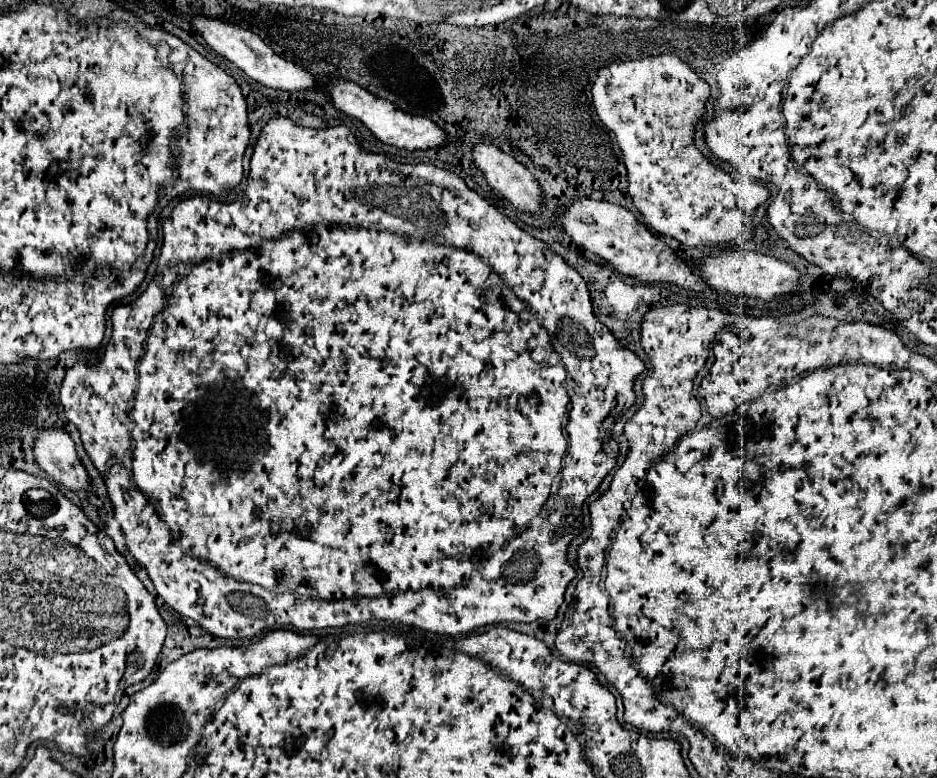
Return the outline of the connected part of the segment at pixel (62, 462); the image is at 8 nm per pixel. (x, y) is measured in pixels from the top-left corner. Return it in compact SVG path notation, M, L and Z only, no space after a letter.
M47 429L35 435L33 455L37 465L57 483L75 489L89 489L89 475L81 465L71 435L63 429Z

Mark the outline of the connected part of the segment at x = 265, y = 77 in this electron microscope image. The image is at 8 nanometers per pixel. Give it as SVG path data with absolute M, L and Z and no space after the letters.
M201 15L191 17L191 25L203 35L203 39L207 41L207 45L211 49L215 49L221 57L229 59L231 63L235 63L253 81L257 81L265 87L281 89L281 91L311 91L317 87L315 77L307 69L303 69L301 65L295 65L293 61L279 57L259 35L255 35L255 33L251 33L239 25L233 25L233 23L227 23L221 19L207 19Z

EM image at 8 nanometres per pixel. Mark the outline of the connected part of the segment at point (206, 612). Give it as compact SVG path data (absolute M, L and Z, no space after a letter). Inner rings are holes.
M279 115L279 117L273 117L273 119L269 119L269 121L267 121L267 123L265 123L265 125L263 125L263 129L261 129L261 135L259 135L259 139L257 139L257 145L255 145L255 151L253 151L253 157L251 157L251 169L249 169L249 179L247 179L247 187L245 187L245 195L243 195L243 199L240 199L240 200L237 200L237 201L233 201L233 203L223 203L223 202L218 202L218 201L213 201L213 200L211 200L211 199L210 199L210 198L208 198L208 197L206 197L206 196L203 196L203 195L195 195L195 197L189 197L189 199L185 199L185 201L179 201L179 203L177 203L177 205L175 205L175 209L173 209L173 211L171 211L171 215L169 215L169 217L167 217L167 219L165 219L165 221L163 221L163 235L165 235L165 237L163 237L163 247L161 247L161 255L159 255L159 257L157 257L157 271L155 271L155 277L153 277L153 281L151 281L151 283L149 283L149 287L147 287L147 289L145 289L145 291L143 291L143 293L141 293L141 295L139 295L139 297L137 297L137 299L135 299L135 301L131 301L131 303L125 303L125 305L117 305L117 307L115 307L115 309L113 309L113 313L111 313L111 323L113 323L113 335L111 335L111 339L109 339L109 343L107 343L107 347L105 347L105 353L103 353L103 359L101 359L101 361L99 361L99 363L97 363L97 365L95 365L95 363L89 363L89 361L83 361L83 363L81 363L81 361L77 361L77 363L75 363L75 365L73 365L73 367L71 367L71 369L67 369L67 375L65 375L65 379L63 379L63 391L61 391L61 389L59 389L59 397L61 397L61 405L63 405L63 409L65 409L65 417L67 417L67 419L69 419L69 421L71 421L71 423L73 423L73 425L75 425L75 427L77 427L77 429L79 429L79 433L81 433L81 441L83 441L83 447L85 447L85 451L87 451L87 455L89 455L89 459L91 459L91 461L93 461L93 465L95 465L95 467L97 467L97 471L99 471L99 473L101 473L101 477L103 477L103 481L105 481L105 485L107 485L107 497L109 497L109 501L111 501L111 505L113 505L113 517L115 517L115 521L117 521L117 523L119 523L119 527L121 527L121 533L123 533L123 535L125 535L125 543L127 543L127 549L129 549L129 551L131 551L131 555L133 555L133 557L135 557L135 559L137 559L137 563L139 563L139 565L141 565L141 567L145 567L145 569L147 569L147 573L149 573L149 577L151 577L151 581L153 581L153 583L155 583L155 589L157 589L157 595L159 595L159 597L163 597L163 601L165 601L165 603L167 603L167 605L169 605L169 607L171 607L171 609L175 609L175 611L177 611L177 613L179 613L179 615L183 615L183 617L189 617L189 619L193 619L193 621L197 621L197 623L199 623L199 625L201 625L201 627L203 627L203 629L205 629L205 631L209 631L209 633L211 633L211 635L215 635L215 637L225 637L225 639L239 639L239 637L241 637L241 639L251 639L251 637L255 637L255 635L257 635L257 633L261 633L261 631L267 631L267 629L271 629L271 627L273 627L273 629L275 629L275 627L295 627L295 629L299 629L299 631L309 631L309 629L323 629L323 627L343 627L343 625L349 625L349 623L359 623L359 621L367 621L367 619L385 619L385 621L399 621L399 623L405 623L405 625L415 625L415 627L419 627L419 629L425 629L425 631L433 631L433 633L445 633L445 635L453 635L453 637L455 637L455 635L465 635L465 633L471 633L471 631L475 631L475 629L479 629L479 627L485 627L485 625L495 625L495 623L503 623L503 621L517 621L517 623L533 623L533 621L537 621L537 619L545 619L545 621L551 621L551 619L553 619L553 617L555 617L555 613L557 613L557 609L559 609L559 607L561 607L561 603L563 603L563 593L565 593L565 589L567 589L567 585L569 585L569 581L571 581L571 579L573 579L573 577L575 577L575 569L573 569L573 567L571 567L571 565L569 565L569 563L567 563L567 547L569 547L569 543L571 543L571 539L575 539L575 537L579 537L579 535L581 535L581 531L583 531L583 519L581 519L581 503L583 503L583 499L585 499L585 497L589 497L589 495L591 495L591 493L593 493L593 491L595 491L595 489L597 489L597 487L599 487L599 483L601 483L601 481L603 481L603 479L605 479L605 477L607 477L607 473L609 473L609 471L611 471L611 469L613 469L613 467L615 467L615 465L617 465L617 457L619 457L619 443L617 443L617 441L613 441L613 439L611 439L611 437L609 437L609 435L607 435L607 433L605 433L605 431L603 431L603 423L605 423L605 419L607 419L607 417L609 417L609 413L611 413L611 411L613 411L613 409L615 409L615 405L617 405L617 397L619 397L619 395L627 395L627 399L635 399L635 391L633 391L633 385L635 385L635 379L637 379L637 377L639 377L639 375L641 375L641 373L643 373L643 371L647 371L647 367L645 367L645 363L643 363L643 361L641 361L641 359L639 359L639 357L637 357L637 355L635 355L635 353L633 353L633 351L629 351L629 349L625 349L625 347L623 347L623 345L621 345L621 343L619 343L619 341L617 341L617 339L615 339L615 335L613 335L613 333L611 333L611 331L609 331L609 329L607 329L607 327L605 327L605 325L601 325L601 323L599 323L599 321L597 321L597 317L595 317L595 315L593 315L593 307L591 307L591 297L589 297L589 289L587 289L587 283L585 283L585 281L583 281L583 277L581 277L581 275L579 275L579 273L577 273L577 271L575 271L575 269L573 269L573 267L571 267L571 265L567 265L567 263L565 263L565 261L563 261L563 259L561 259L561 257L559 257L559 255L555 255L555 253L553 253L553 251L551 251L551 249L549 249L549 245L545 245L545 243L543 243L543 241L539 241L539 239L535 239L535 237L531 237L531 235L529 235L529 233L525 233L525 231L523 231L523 229L519 229L519 227L517 227L517 225L515 225L515 223L513 223L513 221L511 221L511 219L509 219L509 217L507 217L507 215L503 215L503 213L499 213L499 211L497 211L497 209L495 209L495 207L493 207L493 205L489 205L489 203L487 203L487 201L485 201L485 199L483 199L483 197L479 197L479 195L477 195L477 193L475 193L475 191L471 191L471 189L469 189L469 187L467 187L467 185L465 185L465 181L463 181L463 179L461 179L461 177L459 177L459 175L455 175L455 173L451 173L451 171L443 171L443 169L437 169L437 167L433 167L433 165L425 165L425 163L419 163L419 165L403 165L403 171L401 171L401 165L399 165L399 163L395 163L395 161L391 161L391 159L389 159L389 157L385 157L385 155L381 155L381 153L369 153L369 151L365 151L365 149L363 149L363 147L361 147L361 145L359 145L359 141L357 141L357 137L355 137L355 135L353 135L353 131L351 131L351 129L349 129L349 127L345 127L345 125L339 125L339 127L327 127L327 129L309 129L309 127L301 127L301 125L297 125L297 123L293 123L293 121L291 121L291 119L287 119L287 117L281 117L281 115ZM411 177L415 177L415 185L419 185L419 189L427 189L427 197L431 197L431 201L435 201L435 209L439 209L439 217L443 217L443 229L419 229L419 233L415 233L415 237L411 237L411 233L407 233L407 237L403 237L403 233L399 233L399 223L403 223L403 217L395 217L395 215L393 215L393 211L383 211L383 209L381 209L381 207L379 207L379 205L371 205L371 203L361 203L361 201L359 201L359 199L357 199L357 193L359 193L359 191L373 191L373 189L375 189L375 193L369 193L369 197L375 197L375 195L385 195L385 189L389 189L389 187L395 187L395 185L403 185L403 181L411 181ZM567 375L569 375L569 377L571 377L571 379L573 379L573 381L575 381L575 383L577 383L577 387L581 387L581 389L583 389L583 391L581 391L581 395L575 395L575 393L573 393L573 395L571 395L571 401L573 401L573 409L571 409L571 411L569 411L569 423L567 423L567 435L569 435L569 449L567 449L567 439L565 439L565 435L563 435L563 417L565 417L565 411L567 411L567 403L569 403L569 393L567 393L567 387L565 387L565 377L567 377ZM131 401L133 401L133 421L135 421L135 427L133 427L133 441L135 441L135 449L133 449L133 453L131 453L131 455L133 455L133 477L135 477L135 483L137 483L137 485L139 485L139 489L137 489L137 487L135 487L135 483L133 483L133 481L131 481L131 475L129 475L129 471L127 471L127 469L125 469L125 467L123 467L123 465L119 465L119 463L117 463L117 457L125 457L125 453L127 453L127 451L129 451L129 449L131 449L131 415L129 415L129 407L131 407L131 405L129 405L129 403L131 403ZM559 471L561 471L561 475L563 475L563 481L561 481L561 487L559 487L559 489L557 489L557 497L559 497L559 499L563 499L563 507L559 507L559 509L549 509L549 511L545 511L545 513L541 513L541 515L539 515L539 511L541 511L541 509L543 509L543 505L545 505L545 501L547 501L547 497L549 497L549 493L551 493L551 483L553 483L553 479L555 479L555 475L557 475L557 473L559 473ZM147 497L151 497L151 501L153 501L153 503L159 503L159 507L161 507L161 517L163 517L163 519L161 519L161 517L159 517L159 513L155 513L155 505L151 505L151 501L149 501L149 499L147 499Z

